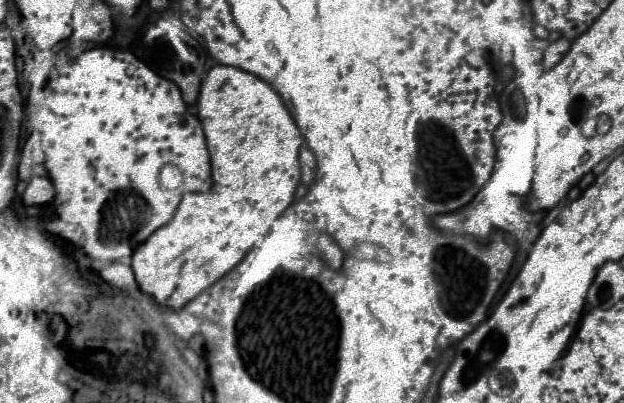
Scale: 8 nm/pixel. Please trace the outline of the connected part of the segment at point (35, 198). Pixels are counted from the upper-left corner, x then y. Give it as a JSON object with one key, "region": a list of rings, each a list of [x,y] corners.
{"region":[[[34,176],[30,182],[28,182],[28,188],[22,196],[22,204],[24,206],[42,206],[42,204],[48,204],[52,202],[54,198],[54,186],[48,178],[44,176]]]}

